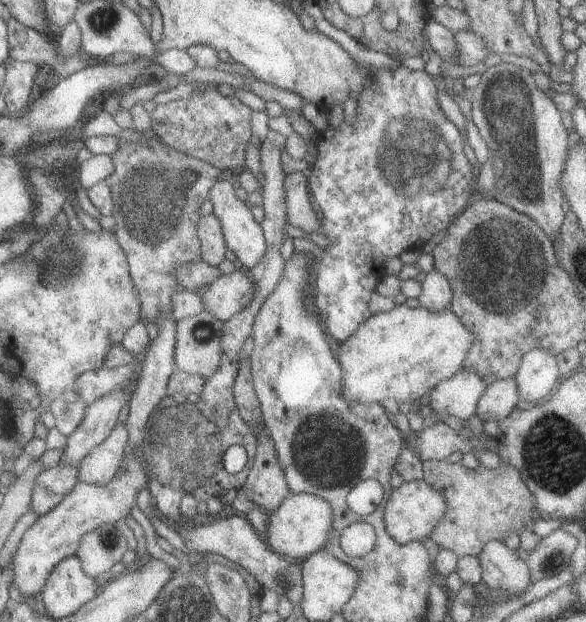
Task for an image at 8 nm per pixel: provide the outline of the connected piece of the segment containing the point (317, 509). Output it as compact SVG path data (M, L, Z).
M291 493L275 511L266 514L266 529L261 533L265 543L276 553L303 560L314 552L323 549L333 529L333 509L331 505L307 493Z

